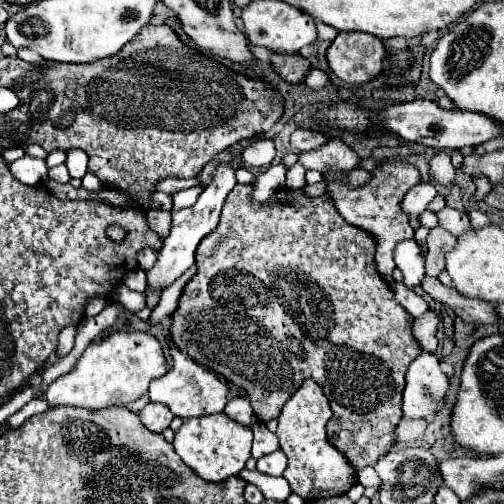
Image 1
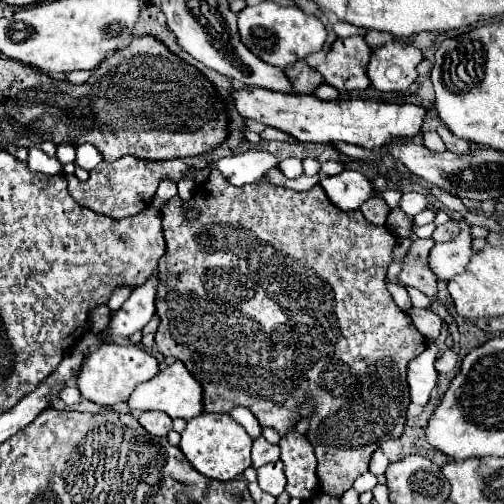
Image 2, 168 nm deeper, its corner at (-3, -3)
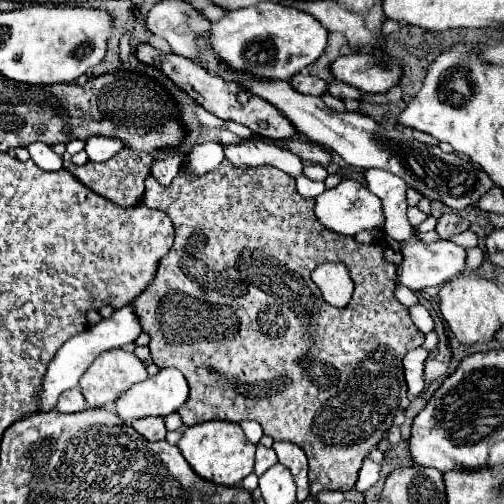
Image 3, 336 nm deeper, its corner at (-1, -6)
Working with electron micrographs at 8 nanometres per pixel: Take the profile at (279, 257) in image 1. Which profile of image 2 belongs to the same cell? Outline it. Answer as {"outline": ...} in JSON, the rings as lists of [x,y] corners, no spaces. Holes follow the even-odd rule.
{"outline":[[[212,169],[210,181],[206,181],[206,185],[200,185],[196,189],[188,205],[194,205],[194,209],[200,209],[202,219],[188,223],[182,217],[182,201],[178,197],[166,203],[162,211],[162,225],[164,225],[168,249],[158,265],[162,285],[158,287],[158,301],[156,301],[156,313],[160,315],[160,327],[156,331],[156,349],[164,357],[180,359],[186,365],[186,369],[196,377],[196,381],[204,387],[206,411],[228,413],[232,407],[244,405],[256,415],[262,427],[272,427],[280,435],[284,435],[294,425],[296,407],[302,403],[304,395],[310,393],[316,403],[316,411],[314,411],[314,417],[310,419],[310,431],[308,431],[318,459],[316,473],[318,473],[322,491],[326,491],[328,495],[340,497],[344,491],[352,489],[352,483],[362,473],[368,471],[372,453],[380,447],[380,443],[386,439],[398,439],[402,435],[404,423],[406,423],[406,409],[410,405],[406,369],[408,369],[408,363],[426,349],[424,335],[412,325],[412,319],[394,305],[386,289],[386,269],[392,263],[392,247],[396,243],[396,237],[386,227],[368,223],[360,211],[338,209],[326,197],[320,185],[312,187],[310,191],[294,191],[286,187],[268,185],[264,181],[254,181],[244,187],[234,187],[234,185],[226,185],[226,179],[220,173],[216,173],[216,169]]]}

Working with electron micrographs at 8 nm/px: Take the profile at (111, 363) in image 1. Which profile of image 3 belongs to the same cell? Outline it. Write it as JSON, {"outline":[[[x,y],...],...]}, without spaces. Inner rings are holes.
{"outline":[[[118,350],[102,352],[80,378],[80,388],[92,408],[106,406],[130,386],[146,380],[144,364],[132,354]]]}

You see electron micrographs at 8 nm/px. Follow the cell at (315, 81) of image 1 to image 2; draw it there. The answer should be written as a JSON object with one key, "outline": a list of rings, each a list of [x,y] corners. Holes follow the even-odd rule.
{"outline":[[[322,83],[316,91],[314,91],[314,95],[318,95],[320,99],[324,99],[324,101],[334,101],[334,99],[338,99],[340,97],[340,93],[338,93],[338,89],[334,89],[332,85],[328,85],[328,83]]]}

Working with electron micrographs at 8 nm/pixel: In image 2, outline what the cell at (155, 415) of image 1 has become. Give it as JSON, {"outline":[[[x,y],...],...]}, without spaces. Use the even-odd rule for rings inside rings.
{"outline":[[[144,411],[138,417],[138,421],[150,435],[156,435],[156,437],[166,437],[172,431],[172,419],[162,411]]]}

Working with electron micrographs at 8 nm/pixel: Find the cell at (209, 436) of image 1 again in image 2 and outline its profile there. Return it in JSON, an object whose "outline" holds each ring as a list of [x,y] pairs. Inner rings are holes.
{"outline":[[[202,413],[200,417],[190,419],[182,433],[180,449],[198,473],[202,473],[208,479],[216,479],[216,481],[240,479],[244,469],[252,465],[252,459],[250,459],[252,437],[228,415]]]}

